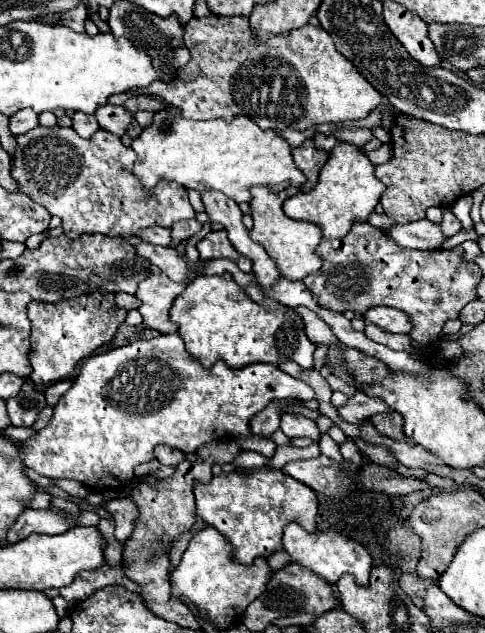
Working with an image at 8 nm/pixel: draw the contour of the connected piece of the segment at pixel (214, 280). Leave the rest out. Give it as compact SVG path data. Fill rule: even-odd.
M230 274L198 276L174 300L170 320L178 324L186 350L200 360L204 368L212 368L218 360L230 368L244 368L254 362L278 364L292 360L304 369L312 368L312 354L316 346L308 342L303 320L290 310L266 312L250 300Z

